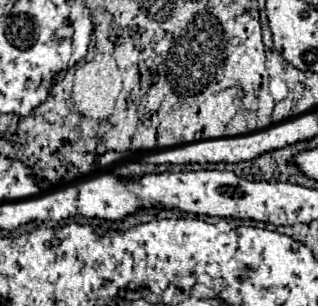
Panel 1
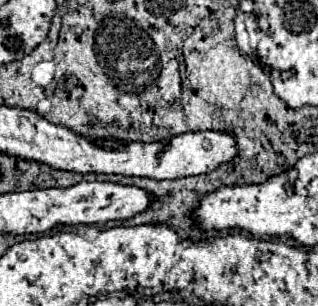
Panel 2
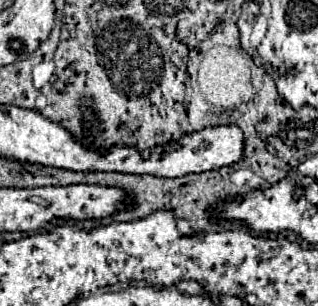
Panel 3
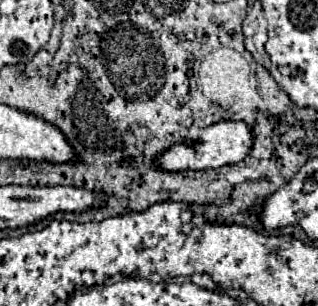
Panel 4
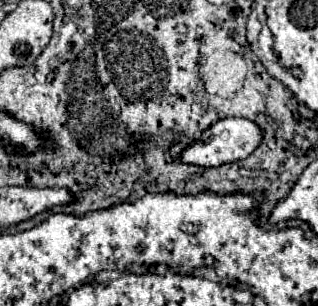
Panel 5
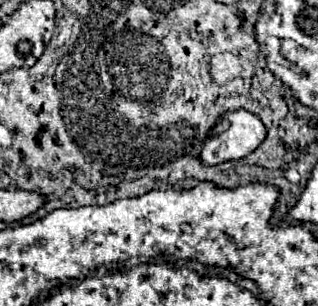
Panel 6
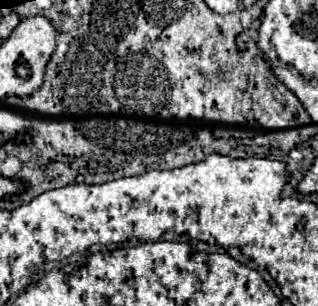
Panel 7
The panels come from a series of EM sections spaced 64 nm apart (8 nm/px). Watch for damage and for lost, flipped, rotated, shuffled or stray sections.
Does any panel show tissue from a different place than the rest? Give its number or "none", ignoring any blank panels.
none

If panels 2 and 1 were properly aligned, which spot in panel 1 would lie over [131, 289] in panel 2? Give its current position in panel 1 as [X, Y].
[181, 277]

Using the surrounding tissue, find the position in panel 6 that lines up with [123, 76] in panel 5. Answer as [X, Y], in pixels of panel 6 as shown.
[120, 75]

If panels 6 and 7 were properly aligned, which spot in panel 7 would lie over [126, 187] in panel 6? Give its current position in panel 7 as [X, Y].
[125, 171]

